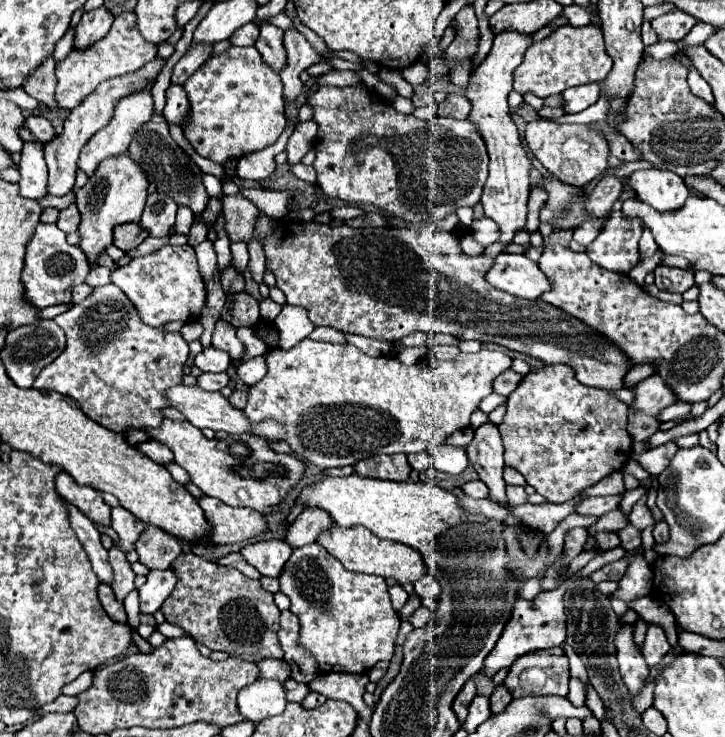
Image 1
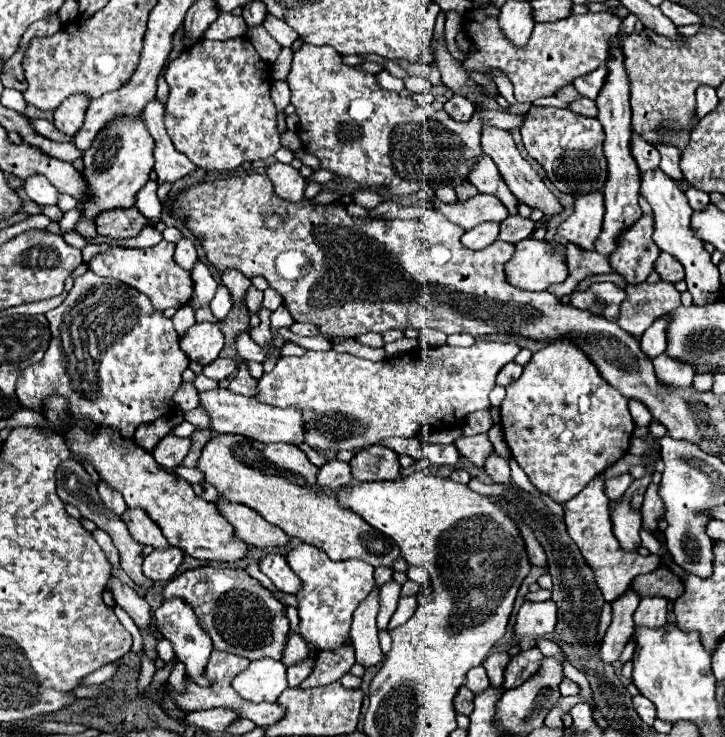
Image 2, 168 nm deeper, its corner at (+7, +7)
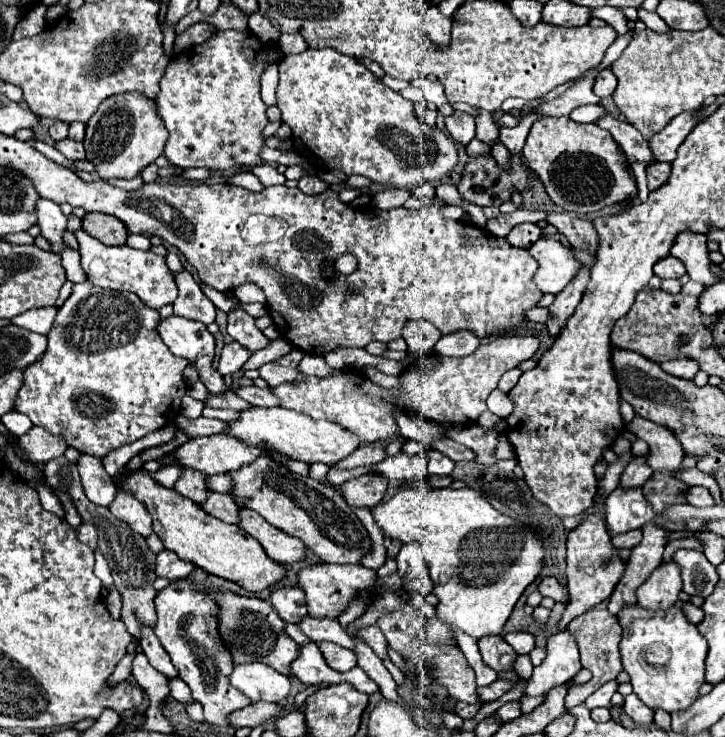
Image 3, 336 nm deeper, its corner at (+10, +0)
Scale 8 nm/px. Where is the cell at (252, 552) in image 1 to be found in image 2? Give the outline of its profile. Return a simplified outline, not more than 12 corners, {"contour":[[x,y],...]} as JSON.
{"contour":[[281,554],[259,562],[261,572],[281,590],[301,590],[301,580]]}

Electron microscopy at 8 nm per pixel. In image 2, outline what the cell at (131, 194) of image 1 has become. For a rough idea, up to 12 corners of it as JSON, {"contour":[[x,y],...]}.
{"contour":[[141,116],[109,120],[83,154],[83,216],[135,206],[155,164]]}

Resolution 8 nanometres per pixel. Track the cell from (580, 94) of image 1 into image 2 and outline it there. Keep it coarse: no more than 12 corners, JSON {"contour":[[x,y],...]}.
{"contour":[[607,66],[577,78],[573,86],[581,96],[595,100],[601,92]]}

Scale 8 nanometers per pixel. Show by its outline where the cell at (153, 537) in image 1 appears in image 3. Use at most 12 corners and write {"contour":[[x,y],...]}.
{"contour":[[118,491],[108,509],[142,537],[152,517],[132,495]]}

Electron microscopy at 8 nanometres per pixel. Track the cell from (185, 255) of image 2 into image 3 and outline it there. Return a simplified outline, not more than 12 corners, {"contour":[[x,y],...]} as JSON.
{"contour":[[188,269],[176,273],[174,313],[210,325],[216,307]]}

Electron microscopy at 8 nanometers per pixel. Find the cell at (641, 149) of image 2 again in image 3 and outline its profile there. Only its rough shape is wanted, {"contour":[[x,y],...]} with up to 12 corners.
{"contour":[[670,163],[646,165],[648,189],[660,187],[670,175]]}

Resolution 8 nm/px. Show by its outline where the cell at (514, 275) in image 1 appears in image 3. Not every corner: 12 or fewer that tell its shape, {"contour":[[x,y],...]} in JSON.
{"contour":[[540,237],[528,251],[538,263],[534,285],[560,293],[578,271],[570,249]]}

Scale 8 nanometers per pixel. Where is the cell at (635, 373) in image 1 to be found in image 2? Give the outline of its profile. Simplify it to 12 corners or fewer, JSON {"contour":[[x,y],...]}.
{"contour":[[659,318],[641,338],[649,358],[665,352],[667,318]]}

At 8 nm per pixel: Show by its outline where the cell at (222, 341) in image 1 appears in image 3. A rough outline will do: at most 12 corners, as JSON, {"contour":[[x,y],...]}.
{"contour":[[302,351],[264,363],[258,371],[270,385],[294,381]]}

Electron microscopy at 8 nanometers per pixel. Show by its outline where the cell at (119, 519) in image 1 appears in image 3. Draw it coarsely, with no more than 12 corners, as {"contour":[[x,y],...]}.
{"contour":[[82,455],[86,497],[108,507],[118,489],[98,457]]}

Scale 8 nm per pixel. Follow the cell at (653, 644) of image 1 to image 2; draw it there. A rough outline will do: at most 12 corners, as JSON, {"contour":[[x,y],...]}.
{"contour":[[641,598],[635,624],[649,628],[667,622],[669,600]]}

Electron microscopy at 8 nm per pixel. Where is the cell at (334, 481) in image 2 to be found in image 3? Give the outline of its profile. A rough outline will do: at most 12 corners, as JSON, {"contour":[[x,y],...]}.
{"contour":[[386,443],[362,445],[332,469],[376,465],[386,457]]}

